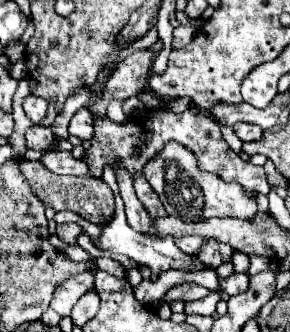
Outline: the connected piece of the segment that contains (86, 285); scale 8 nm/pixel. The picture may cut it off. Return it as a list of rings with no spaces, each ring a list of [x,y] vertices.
[[[90,272],[68,276],[54,288],[54,294],[50,300],[52,310],[56,310],[60,316],[68,316],[72,306],[78,302],[78,298],[86,294],[90,288],[94,288],[94,276]]]

